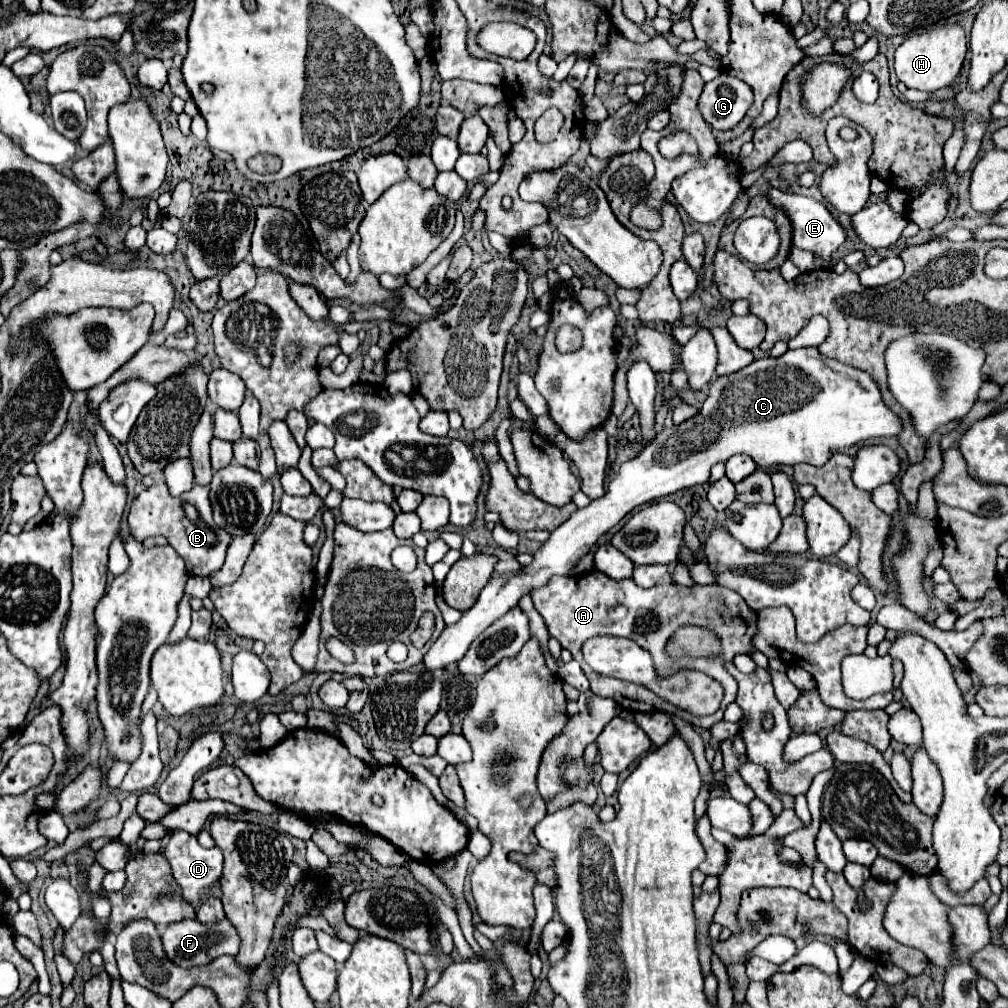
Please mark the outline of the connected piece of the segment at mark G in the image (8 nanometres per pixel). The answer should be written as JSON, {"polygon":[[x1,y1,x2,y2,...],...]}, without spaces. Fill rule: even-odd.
{"polygon":[[721,73,717,79,705,83,697,101,699,113,713,129,733,129,753,105,753,89,741,79]]}

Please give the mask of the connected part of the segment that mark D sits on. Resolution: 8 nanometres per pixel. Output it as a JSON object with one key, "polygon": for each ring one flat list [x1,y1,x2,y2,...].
{"polygon":[[175,829,175,831,169,833,169,841,167,841,167,845,161,851,163,851,165,859,171,865,173,879,179,885,181,897,185,897,185,901,189,901,191,905,197,905,205,897,209,897,209,889,219,881,221,871,223,871,223,855,221,855,221,851,217,847,203,849,199,845,197,837,185,833,181,829]]}

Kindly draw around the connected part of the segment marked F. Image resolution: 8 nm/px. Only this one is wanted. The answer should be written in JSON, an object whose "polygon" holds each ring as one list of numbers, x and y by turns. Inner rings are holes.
{"polygon":[[187,919,187,921,179,921,179,923,171,923,165,933,161,935,163,939,163,947,167,957,177,963,179,967,195,967,195,965,205,965,211,963,213,959,221,957,221,955,237,955,239,953,239,933,233,927,231,921,219,921,215,925,203,925,195,919]]}

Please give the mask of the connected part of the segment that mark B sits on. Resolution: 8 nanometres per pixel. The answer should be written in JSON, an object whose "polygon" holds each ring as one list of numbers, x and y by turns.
{"polygon":[[155,481,155,485,147,487,135,497,129,509,129,517,127,517,129,533,139,543,143,543,147,537,163,535,169,541,169,545,185,561,189,575,209,577,213,571,217,571,223,565,231,535,213,523,211,505,209,505,207,495,209,495,209,487,199,487,195,483,191,491,183,493,181,497,173,497,169,495,165,481]]}

